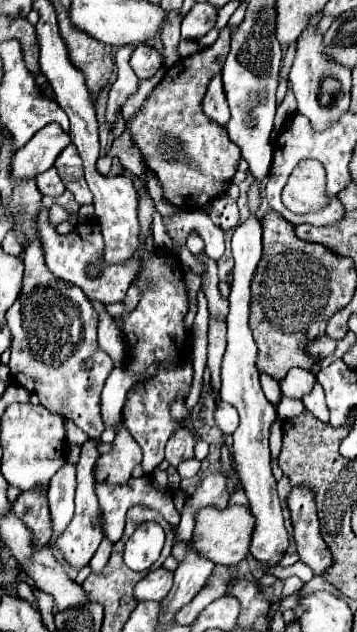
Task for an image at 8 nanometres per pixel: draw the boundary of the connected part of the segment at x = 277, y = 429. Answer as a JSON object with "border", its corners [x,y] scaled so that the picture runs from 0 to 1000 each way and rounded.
{"border":[[[770,665],[770,674],[759,680],[759,693],[754,693],[754,703],[759,703],[759,725],[776,728],[782,715],[787,715],[787,668]]]}

